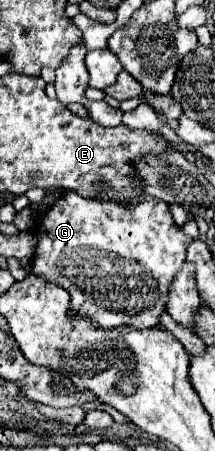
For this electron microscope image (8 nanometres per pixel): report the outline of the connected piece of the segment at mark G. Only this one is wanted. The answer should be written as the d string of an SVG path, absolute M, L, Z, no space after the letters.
M75 192L71 194L63 194L45 214L43 218L43 224L37 226L37 250L33 254L33 272L35 274L43 274L49 282L59 282L59 286L63 286L69 294L71 294L71 310L75 316L87 316L95 322L99 322L101 328L117 328L117 326L133 326L137 330L143 330L143 328L155 328L157 322L159 322L159 316L163 314L165 310L165 302L167 302L167 294L169 294L169 286L171 286L171 280L173 276L177 274L179 266L185 262L185 254L187 254L187 246L191 244L191 236L185 236L181 232L181 228L173 222L173 216L169 212L169 204L159 200L159 198L153 198L153 196L147 196L147 194L141 194L139 200L135 204L125 204L125 202L111 202L111 200L99 200L99 198L83 198Z

